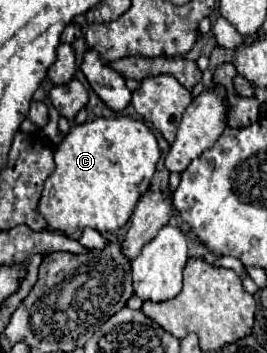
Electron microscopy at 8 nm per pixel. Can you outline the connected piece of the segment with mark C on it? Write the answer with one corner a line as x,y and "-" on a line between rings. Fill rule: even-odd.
116,116
116,118
96,118
84,124
72,124
70,132
54,152
56,170
44,184
38,212
46,218
50,230
64,232
70,238
78,238
82,228
86,226
98,230
100,234
116,232
130,220
138,198
148,190
158,158
160,150
156,144
156,136
142,120
130,116

